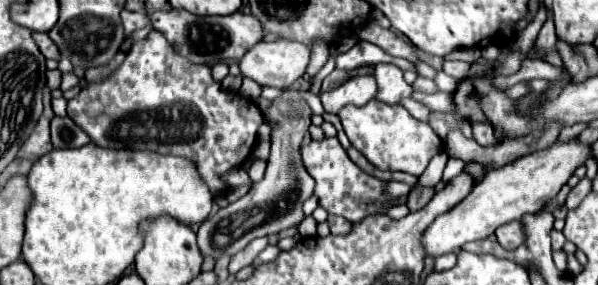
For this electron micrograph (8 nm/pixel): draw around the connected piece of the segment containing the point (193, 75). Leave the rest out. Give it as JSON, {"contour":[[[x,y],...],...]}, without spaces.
{"contour":[[[152,31],[148,39],[134,43],[126,61],[110,79],[90,83],[78,97],[68,101],[68,117],[92,137],[92,143],[100,147],[150,149],[192,159],[212,195],[228,191],[222,175],[232,167],[242,165],[252,155],[256,131],[264,123],[264,115],[252,101],[248,103],[246,97],[224,91],[222,85],[212,79],[208,65],[190,65],[190,61],[184,61],[184,57],[180,57],[158,31]]]}

